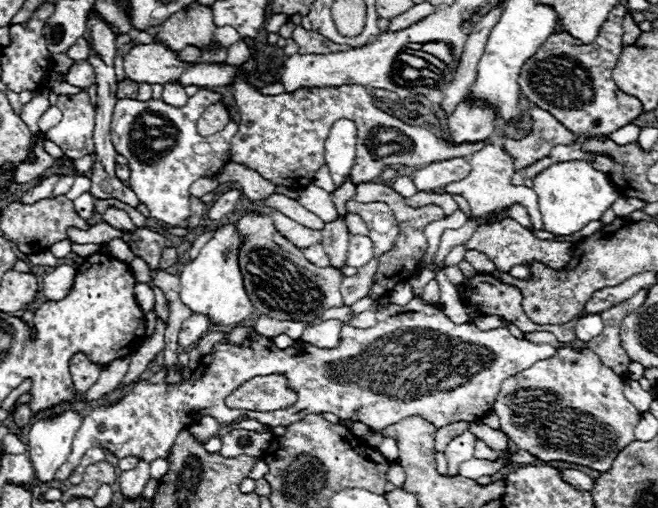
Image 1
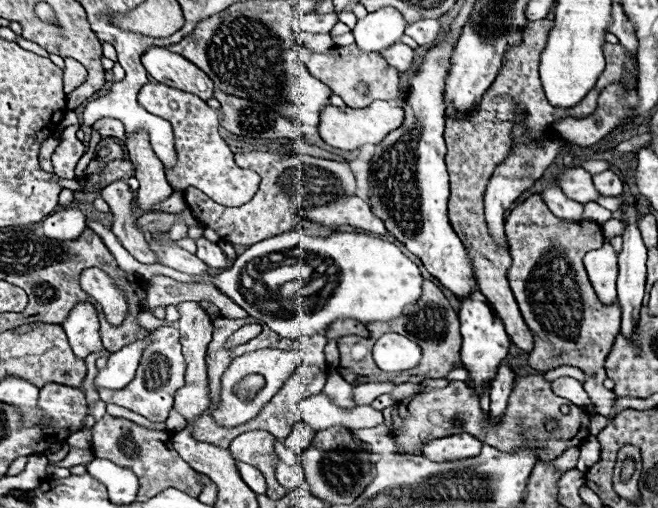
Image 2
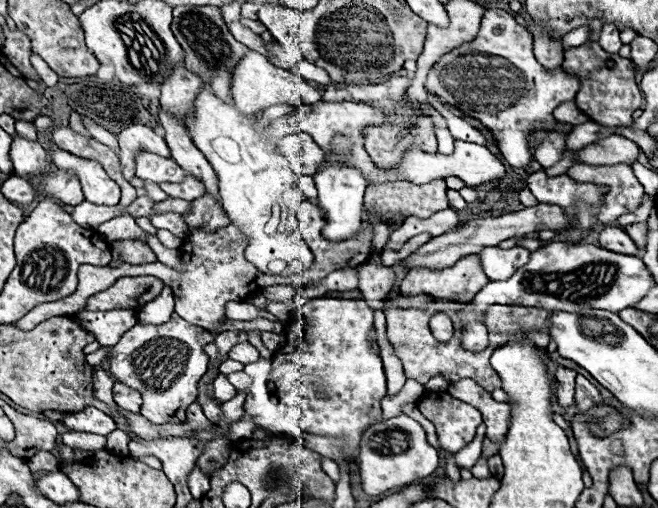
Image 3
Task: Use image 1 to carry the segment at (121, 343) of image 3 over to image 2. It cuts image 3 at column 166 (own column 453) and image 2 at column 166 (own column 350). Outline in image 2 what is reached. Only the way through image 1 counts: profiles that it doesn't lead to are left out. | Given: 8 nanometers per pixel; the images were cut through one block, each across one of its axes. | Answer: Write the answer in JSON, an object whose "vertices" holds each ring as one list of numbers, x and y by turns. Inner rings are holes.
{"vertices":[[172,326,156,328,152,332,152,344,148,344,148,348,144,348,144,352,142,352,142,360,138,364,138,372,136,372,134,380,122,390,100,392,100,400,104,400,106,404,124,406,132,412,146,416,152,422,164,422,172,408,174,392,184,384,184,370,186,370,186,362,184,362,182,350,180,350,178,330]]}

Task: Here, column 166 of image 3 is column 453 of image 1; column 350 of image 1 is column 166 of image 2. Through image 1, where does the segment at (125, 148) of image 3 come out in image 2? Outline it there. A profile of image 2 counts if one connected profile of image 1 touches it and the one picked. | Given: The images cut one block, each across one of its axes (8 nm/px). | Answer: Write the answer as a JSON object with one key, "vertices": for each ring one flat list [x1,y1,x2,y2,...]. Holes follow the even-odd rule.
{"vertices":[[148,82,140,90,138,104,172,124,176,164,170,170,166,170,166,180,172,188,184,190,188,186,194,186,222,206,240,206,252,200,256,188,260,186,260,176,252,170,244,170,234,164,234,154,218,134,216,110,212,110,198,96,180,92,176,88,168,88,166,84,158,82]]}

